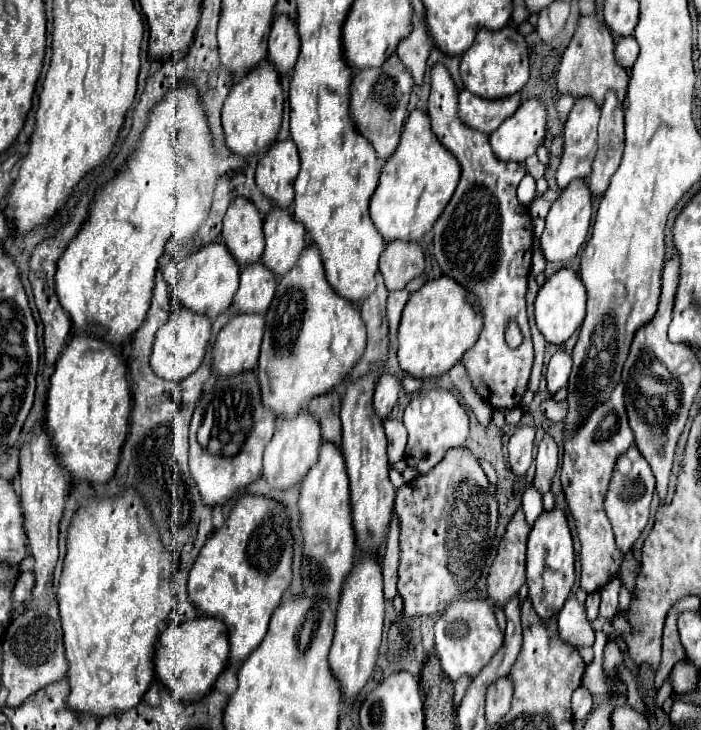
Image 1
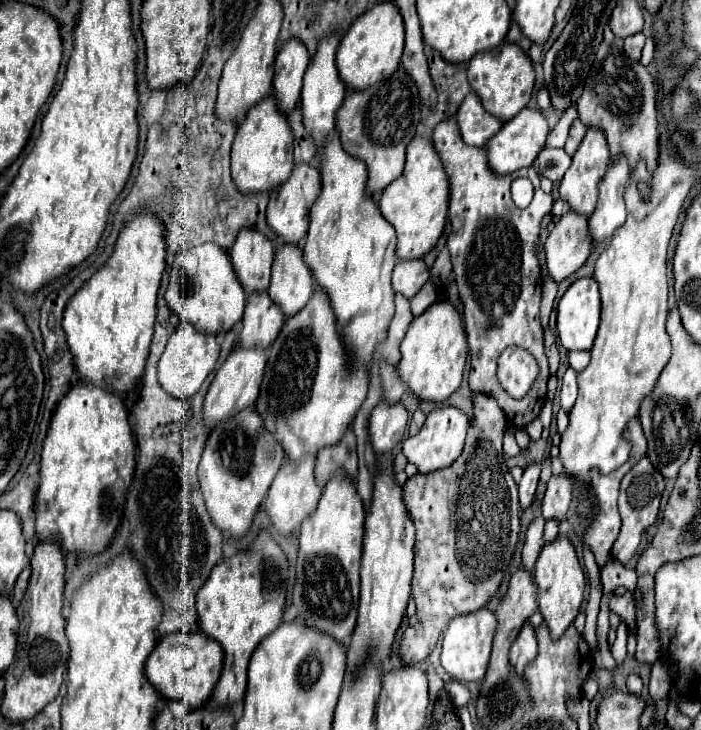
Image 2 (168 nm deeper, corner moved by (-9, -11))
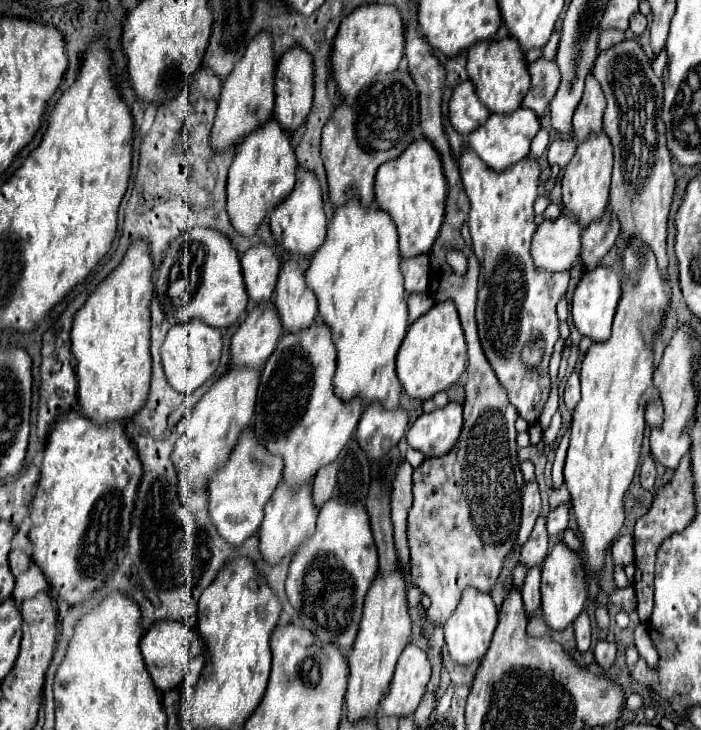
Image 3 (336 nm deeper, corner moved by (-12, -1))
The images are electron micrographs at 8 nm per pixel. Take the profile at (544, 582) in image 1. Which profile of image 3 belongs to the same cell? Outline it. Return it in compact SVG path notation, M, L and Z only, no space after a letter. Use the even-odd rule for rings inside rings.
M556 543L548 557L542 561L542 619L550 629L562 631L572 625L586 603L586 579L580 567L578 553L570 551L564 543Z

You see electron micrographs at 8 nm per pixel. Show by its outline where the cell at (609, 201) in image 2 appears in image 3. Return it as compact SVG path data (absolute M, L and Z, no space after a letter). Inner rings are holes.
M610 209L606 211L604 219L598 223L588 225L582 231L582 251L580 251L580 261L584 265L584 271L596 269L600 259L612 249L616 243L616 235L620 231L618 221L612 217Z

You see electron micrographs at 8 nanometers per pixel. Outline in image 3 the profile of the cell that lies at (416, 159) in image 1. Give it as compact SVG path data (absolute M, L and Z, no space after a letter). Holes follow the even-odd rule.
M418 139L408 145L408 149L400 157L396 157L396 161L380 165L380 169L376 171L374 193L378 207L386 211L396 223L400 257L428 253L440 233L446 211L446 177L438 151L432 147L432 143Z

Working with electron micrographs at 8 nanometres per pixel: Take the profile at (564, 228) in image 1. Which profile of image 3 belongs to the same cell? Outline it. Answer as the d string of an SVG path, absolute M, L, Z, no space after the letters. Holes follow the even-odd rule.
M572 215L544 219L532 237L532 259L540 271L564 271L580 257L582 227Z

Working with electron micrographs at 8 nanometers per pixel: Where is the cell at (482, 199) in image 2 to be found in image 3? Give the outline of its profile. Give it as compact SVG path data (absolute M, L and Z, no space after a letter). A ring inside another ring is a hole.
M470 147L460 155L460 175L466 195L470 199L470 231L476 235L476 249L484 249L480 259L480 289L478 289L478 331L484 353L508 391L510 401L516 405L522 419L536 423L550 397L548 365L554 353L554 345L560 339L556 305L566 297L570 273L542 273L534 267L530 257L530 241L536 231L534 201L540 187L540 167L534 159L526 157L512 169L496 173L488 169ZM532 339L544 341L542 359L534 369L522 365L522 351Z

